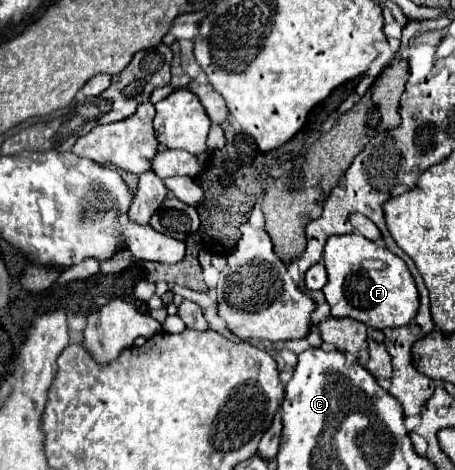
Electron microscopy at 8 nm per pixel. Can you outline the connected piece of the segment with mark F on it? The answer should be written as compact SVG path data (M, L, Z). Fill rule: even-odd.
M356 231L350 235L334 235L326 241L324 267L328 271L328 283L322 291L334 317L350 317L372 329L394 329L408 325L418 311L418 289L406 263ZM364 259L380 259L384 269L366 271L362 269Z

